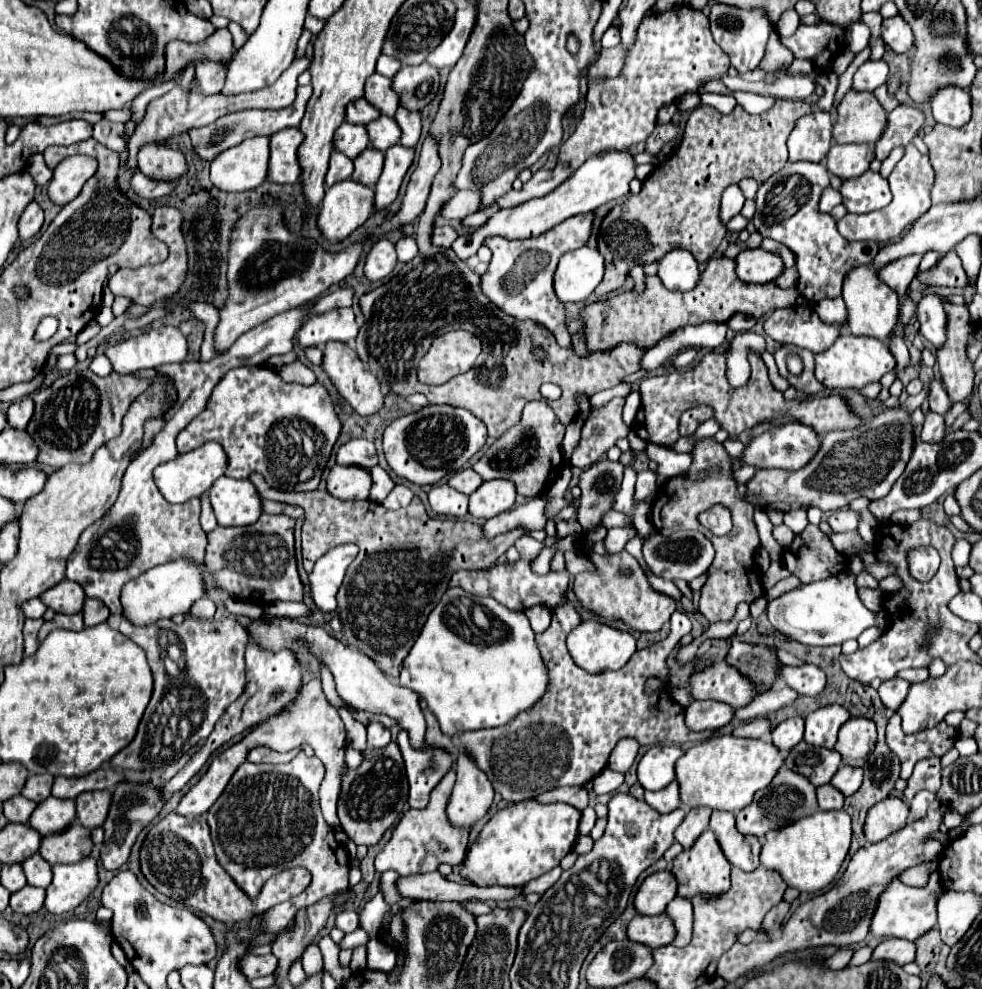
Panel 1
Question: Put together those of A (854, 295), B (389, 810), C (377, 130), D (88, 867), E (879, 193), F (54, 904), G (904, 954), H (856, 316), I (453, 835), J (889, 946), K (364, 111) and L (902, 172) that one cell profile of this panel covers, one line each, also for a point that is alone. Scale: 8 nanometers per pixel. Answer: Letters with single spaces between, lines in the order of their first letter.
A H
B
C
D F
E
G J
I
K
L

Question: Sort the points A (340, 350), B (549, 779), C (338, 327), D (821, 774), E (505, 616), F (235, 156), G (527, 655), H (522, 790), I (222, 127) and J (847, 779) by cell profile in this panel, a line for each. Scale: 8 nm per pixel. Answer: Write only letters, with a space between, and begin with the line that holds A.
A
B H
C
D
E G
F
I
J

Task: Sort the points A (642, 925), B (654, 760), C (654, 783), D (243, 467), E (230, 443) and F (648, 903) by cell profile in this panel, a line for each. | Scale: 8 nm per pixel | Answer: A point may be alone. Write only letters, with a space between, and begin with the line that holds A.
A
B C
D E
F

